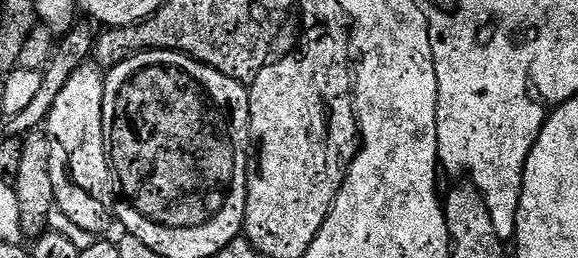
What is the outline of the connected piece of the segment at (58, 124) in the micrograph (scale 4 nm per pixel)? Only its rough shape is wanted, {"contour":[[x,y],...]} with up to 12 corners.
{"contour":[[79,67],[47,119],[51,188],[101,236],[115,218],[105,74]]}

